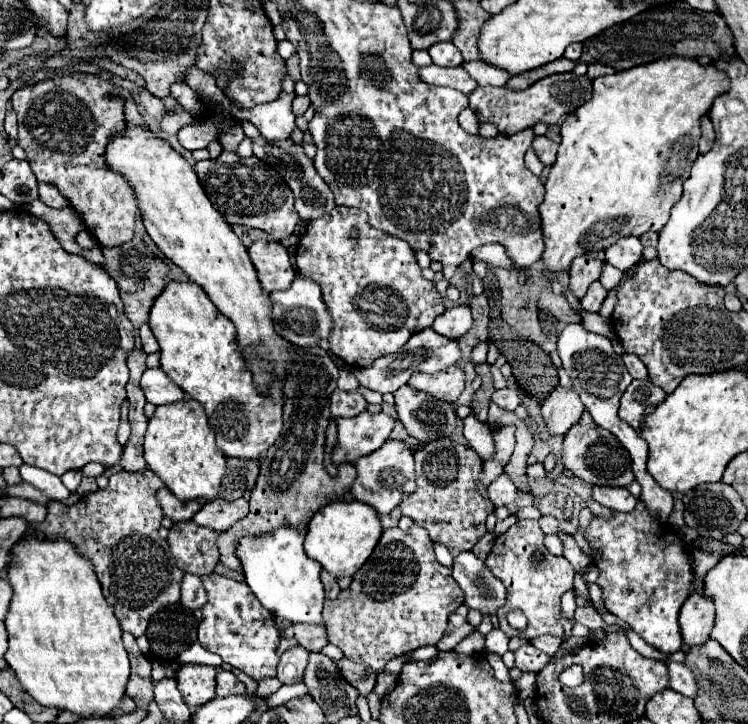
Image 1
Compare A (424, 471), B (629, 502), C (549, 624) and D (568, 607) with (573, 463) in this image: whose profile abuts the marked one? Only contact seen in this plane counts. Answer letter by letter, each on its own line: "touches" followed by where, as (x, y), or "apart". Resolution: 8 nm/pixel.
A: apart
B: touches (610, 485)
C: apart
D: apart

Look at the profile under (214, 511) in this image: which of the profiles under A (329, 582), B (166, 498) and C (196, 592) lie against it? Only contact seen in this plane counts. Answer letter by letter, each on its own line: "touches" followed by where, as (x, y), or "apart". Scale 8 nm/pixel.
A: apart
B: touches (198, 510)
C: apart

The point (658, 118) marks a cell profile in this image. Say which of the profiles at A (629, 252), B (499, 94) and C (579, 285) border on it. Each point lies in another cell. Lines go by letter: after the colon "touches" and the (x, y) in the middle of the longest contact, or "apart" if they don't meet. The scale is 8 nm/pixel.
A: touches (619, 239)
B: touches (581, 105)
C: touches (579, 255)

